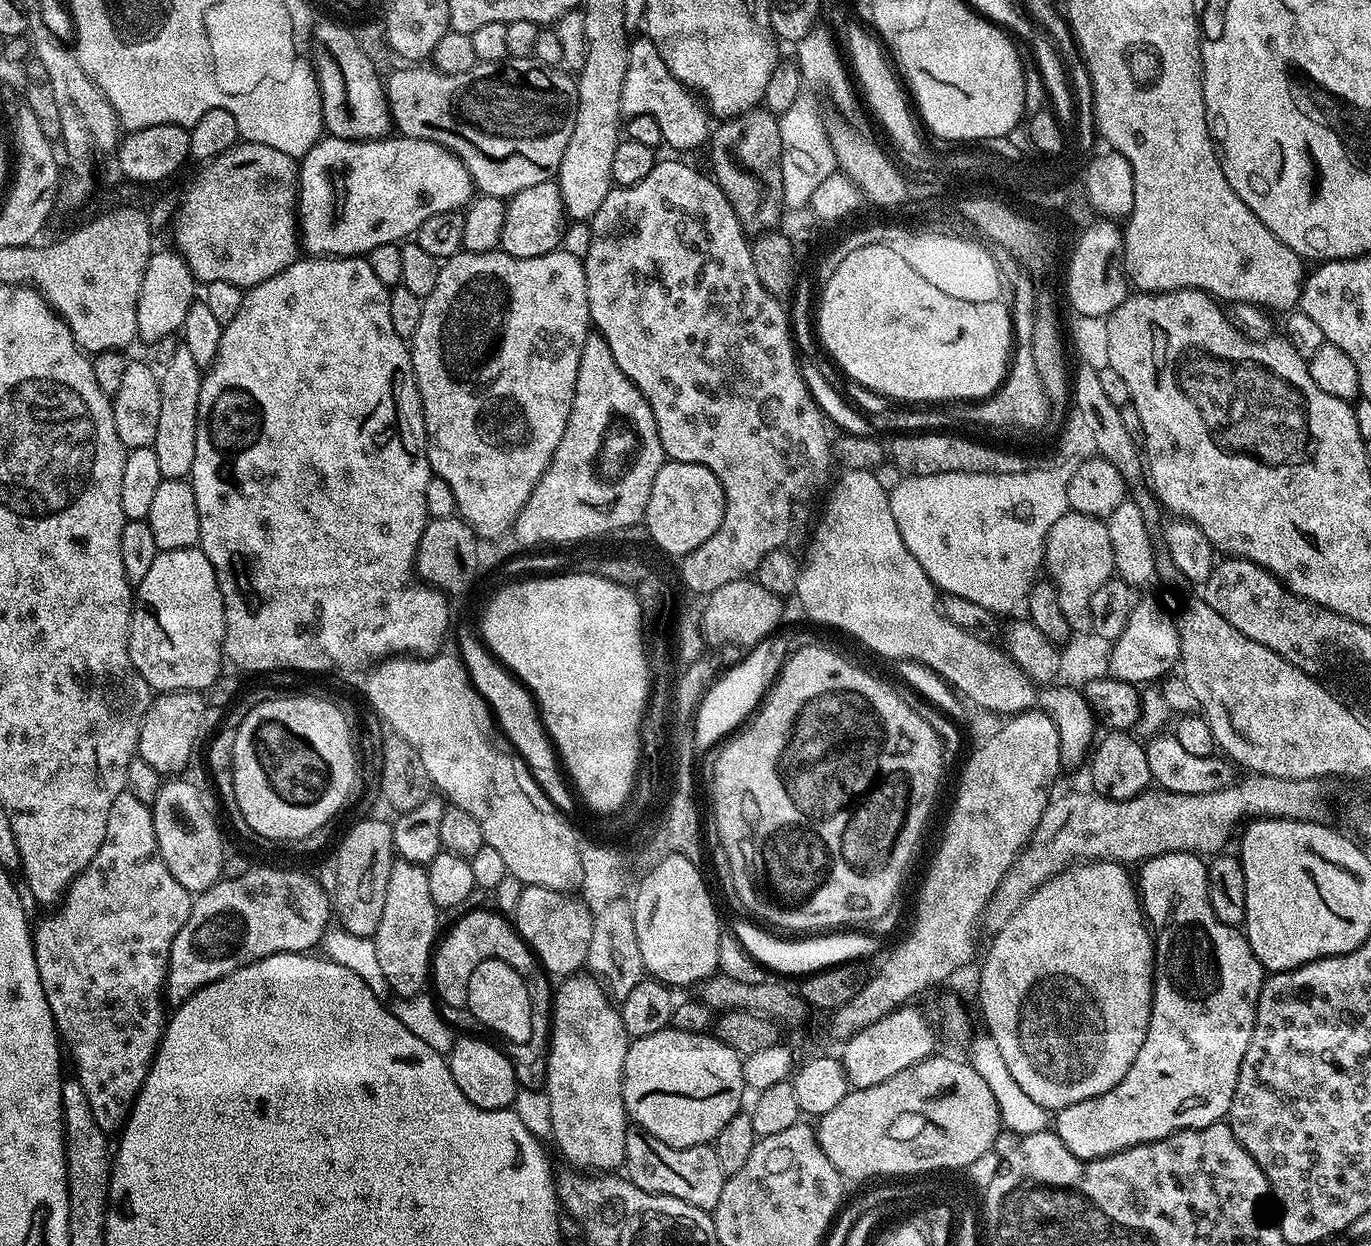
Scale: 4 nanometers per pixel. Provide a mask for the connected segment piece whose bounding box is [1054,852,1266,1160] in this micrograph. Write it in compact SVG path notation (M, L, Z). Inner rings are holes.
M1197 853L1150 856L1139 865L1138 871L1138 895L1145 917L1153 925L1165 919L1164 929L1154 940L1158 975L1152 985L1152 1013L1142 1050L1138 1050L1138 1058L1126 1070L1126 1078L1114 1090L1106 1090L1106 1094L1074 1102L1074 1106L1055 1113L1056 1136L1062 1138L1066 1150L1079 1160L1101 1160L1115 1152L1173 1136L1184 1128L1221 1123L1232 1105L1238 1070L1246 1046L1250 1046L1250 1034L1254 1034L1256 1007L1266 979L1266 970L1252 953L1247 935L1240 928L1226 926L1214 914L1208 893L1208 866Z

